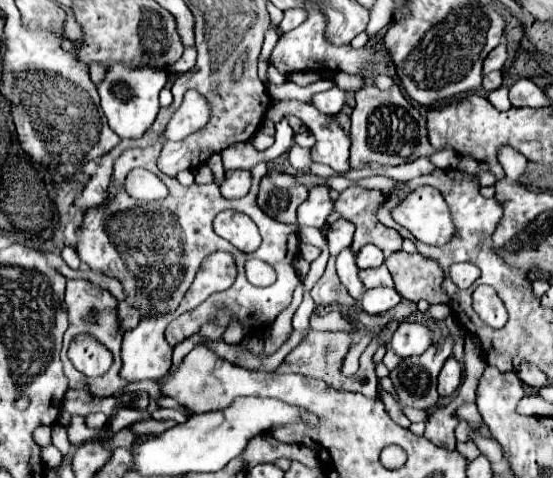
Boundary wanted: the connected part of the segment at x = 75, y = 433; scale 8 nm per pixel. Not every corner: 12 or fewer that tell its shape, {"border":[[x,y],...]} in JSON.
{"border":[[71,416],[67,428],[71,444],[103,436],[105,428],[87,428],[83,416]]}

